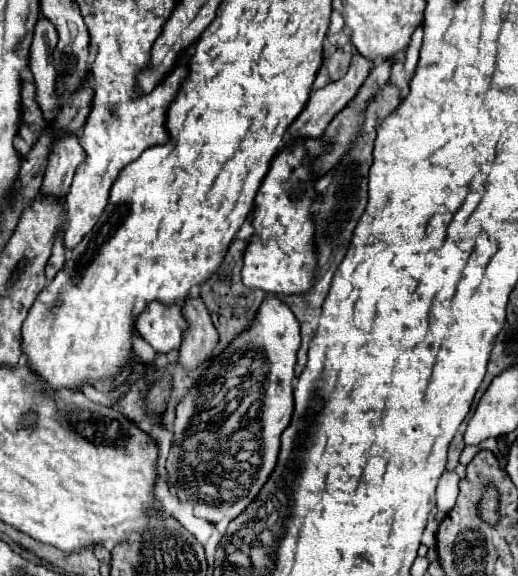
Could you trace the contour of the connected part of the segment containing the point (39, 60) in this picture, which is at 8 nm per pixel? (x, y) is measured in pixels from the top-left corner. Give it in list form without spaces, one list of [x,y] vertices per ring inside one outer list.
[[[39,18],[35,26],[35,36],[31,44],[31,56],[29,56],[29,68],[35,76],[37,84],[37,100],[43,110],[43,116],[47,122],[53,118],[53,110],[59,106],[59,98],[55,94],[55,66],[51,62],[51,52],[57,44],[57,32],[53,24],[45,18]]]

